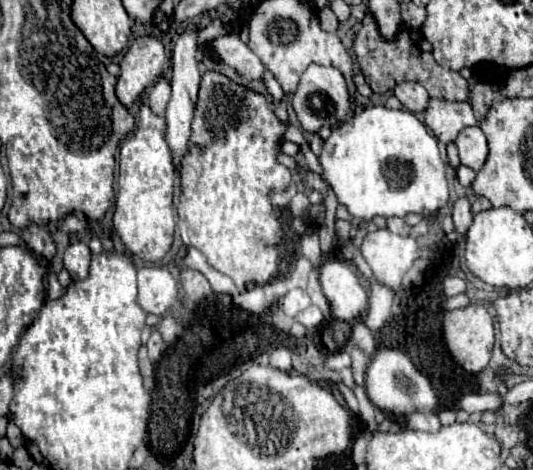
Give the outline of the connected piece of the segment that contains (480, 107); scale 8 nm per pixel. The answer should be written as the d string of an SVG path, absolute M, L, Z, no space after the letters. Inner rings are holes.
M476 84L472 94L470 94L470 104L474 108L474 116L478 118L478 122L486 116L486 112L490 110L494 100L494 90L488 84Z

